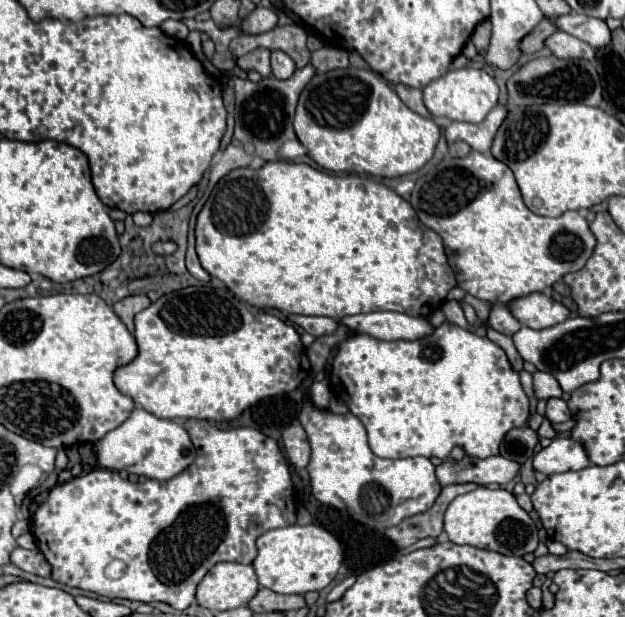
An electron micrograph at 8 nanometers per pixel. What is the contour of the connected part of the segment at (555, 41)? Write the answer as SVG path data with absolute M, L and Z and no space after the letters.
M555 31L553 35L549 35L545 39L545 47L559 59L593 59L595 57L595 49L587 43L583 43L581 39L567 35L563 31Z

